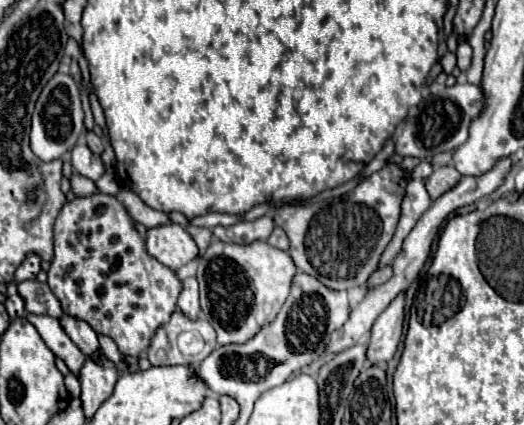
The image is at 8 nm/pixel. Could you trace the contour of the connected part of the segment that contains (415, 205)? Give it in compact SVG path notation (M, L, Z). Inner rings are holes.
M421 161L413 173L411 173L411 181L407 185L407 195L403 199L403 205L401 205L401 219L399 219L399 225L397 225L397 231L391 239L391 243L387 245L387 249L383 251L381 259L379 259L379 267L385 267L393 261L393 257L401 251L401 245L403 245L403 239L409 235L409 231L413 229L413 225L417 223L417 219L427 211L427 207L431 205L431 199L425 191L425 177L429 177L433 171L433 165L429 161Z

